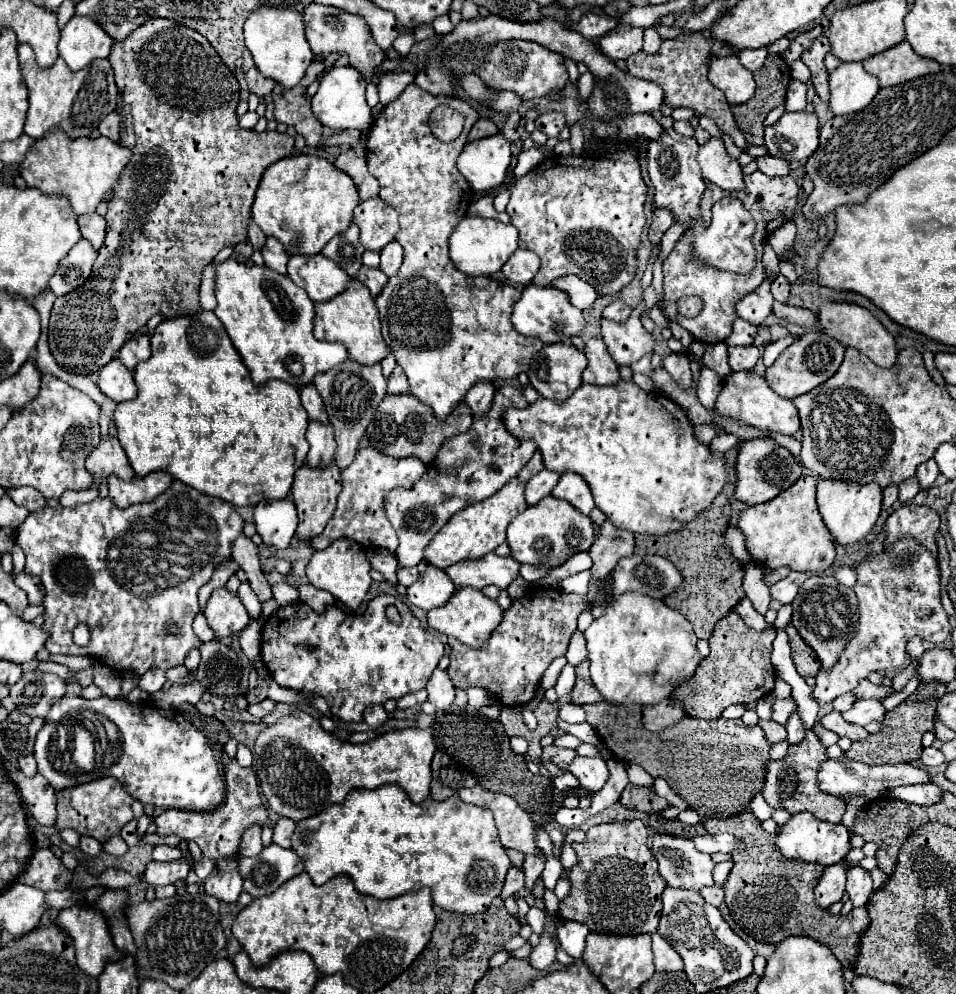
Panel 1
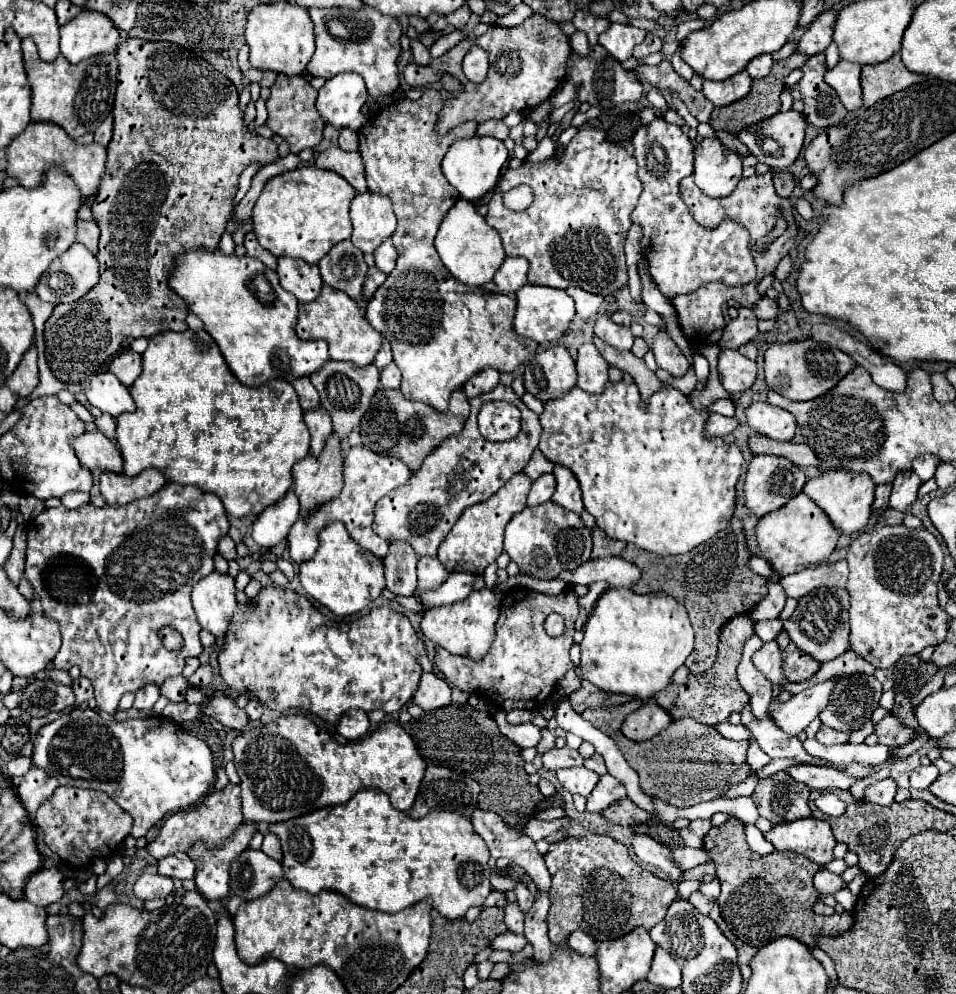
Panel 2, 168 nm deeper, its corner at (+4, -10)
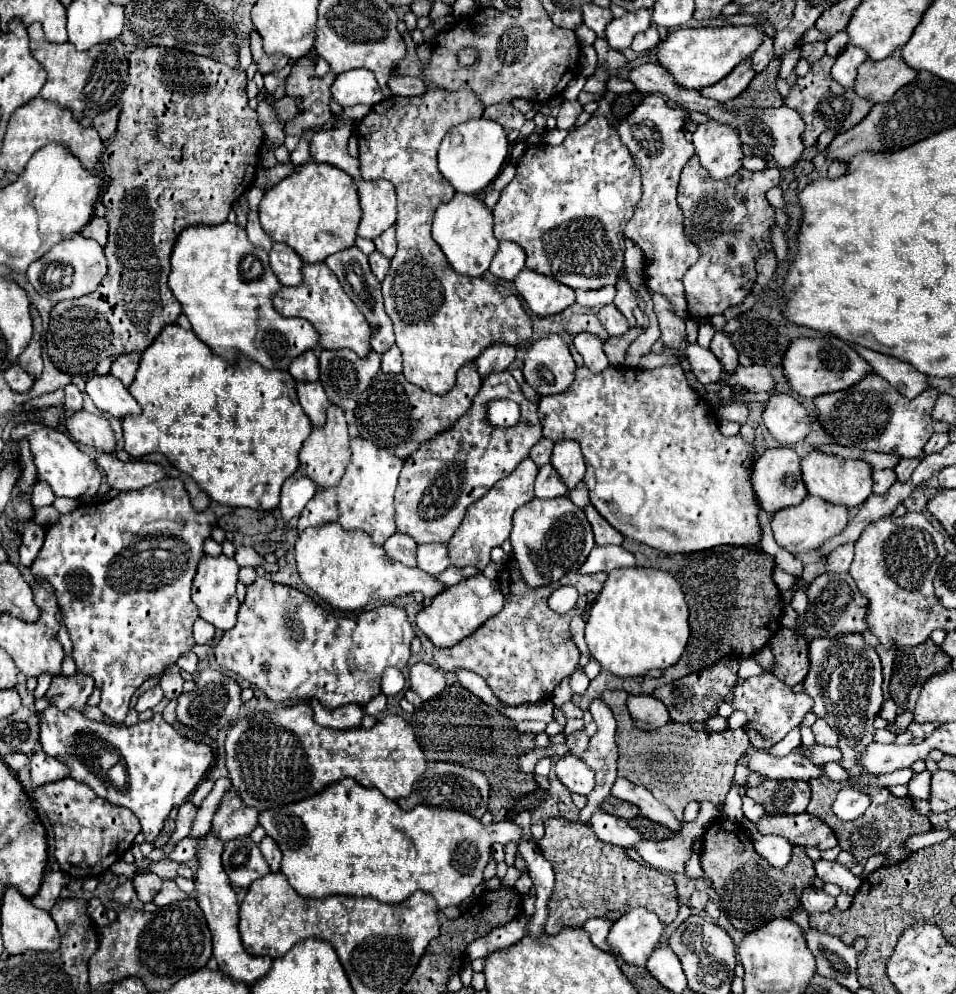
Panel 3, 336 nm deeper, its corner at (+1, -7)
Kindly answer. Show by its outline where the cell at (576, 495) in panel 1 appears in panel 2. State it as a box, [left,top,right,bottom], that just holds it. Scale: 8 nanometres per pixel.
[552,466,584,514]

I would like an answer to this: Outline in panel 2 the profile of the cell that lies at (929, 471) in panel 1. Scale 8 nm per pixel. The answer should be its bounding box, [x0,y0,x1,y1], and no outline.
[912,454,940,482]

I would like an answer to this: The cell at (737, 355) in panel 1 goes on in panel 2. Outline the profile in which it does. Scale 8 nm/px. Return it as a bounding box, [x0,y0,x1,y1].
[718,350,756,392]

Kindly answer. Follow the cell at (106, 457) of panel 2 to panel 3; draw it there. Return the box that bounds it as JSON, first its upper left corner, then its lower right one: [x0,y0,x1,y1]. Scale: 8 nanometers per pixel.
[65,409,115,453]

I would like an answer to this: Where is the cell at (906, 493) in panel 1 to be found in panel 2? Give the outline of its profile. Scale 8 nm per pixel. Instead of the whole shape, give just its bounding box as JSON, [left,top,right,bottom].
[890,472,922,512]

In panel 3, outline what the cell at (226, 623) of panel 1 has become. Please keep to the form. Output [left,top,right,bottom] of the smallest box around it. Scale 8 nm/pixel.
[193,553,239,631]

